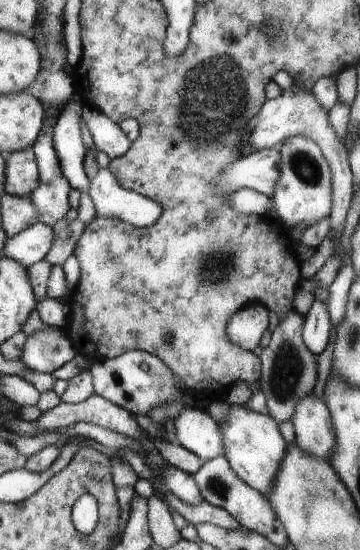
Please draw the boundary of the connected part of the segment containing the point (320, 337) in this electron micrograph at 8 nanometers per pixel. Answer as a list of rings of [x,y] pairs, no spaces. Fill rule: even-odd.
[[[315,300],[309,312],[304,316],[304,326],[302,326],[304,344],[318,357],[330,342],[330,330],[333,324],[328,306],[324,302]]]

